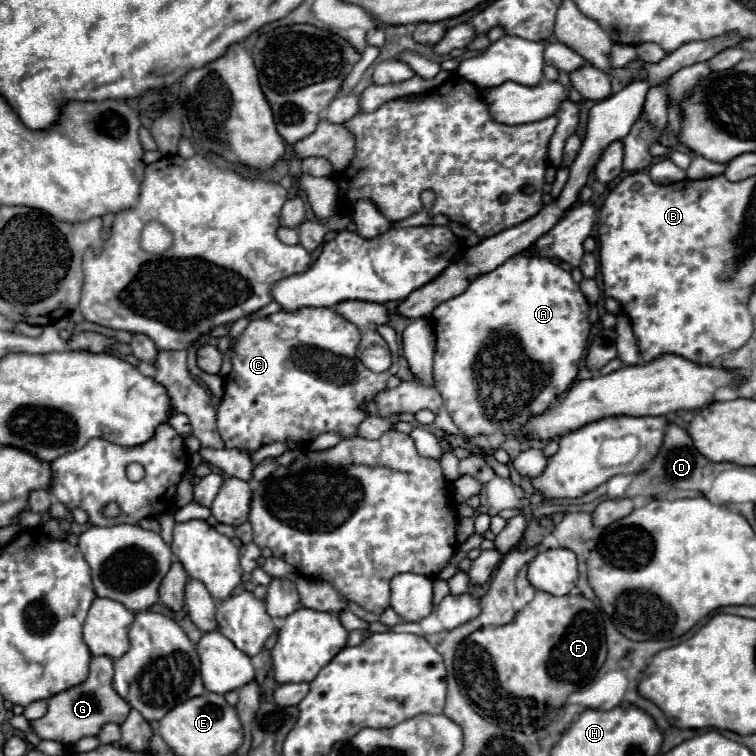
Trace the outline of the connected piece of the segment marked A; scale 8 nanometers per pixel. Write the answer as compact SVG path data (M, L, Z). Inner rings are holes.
M516 254L510 260L506 260L502 266L498 266L494 272L482 274L476 280L470 282L468 290L456 298L450 298L446 302L442 302L434 312L432 312L432 322L434 322L434 332L436 332L436 356L434 356L434 378L436 378L436 390L440 392L444 406L448 410L448 414L452 416L454 424L460 428L460 432L466 438L474 438L480 434L494 434L494 432L504 432L504 434L518 434L530 418L544 414L544 410L548 410L548 406L562 396L572 382L578 376L578 364L584 356L586 344L588 344L588 334L590 334L590 322L588 322L588 302L584 298L584 294L580 292L580 286L572 280L572 276L562 270L558 264L554 264L548 258L536 258L536 256L528 256L528 254Z

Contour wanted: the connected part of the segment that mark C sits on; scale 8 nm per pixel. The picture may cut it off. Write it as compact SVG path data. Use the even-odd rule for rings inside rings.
M300 308L296 312L276 312L266 318L252 320L242 336L234 342L232 354L232 372L226 378L224 396L216 412L218 432L226 444L226 448L236 448L246 454L254 454L260 446L272 442L296 442L296 444L310 444L316 436L324 432L334 432L340 438L358 436L358 426L370 412L364 408L364 402L370 402L380 392L388 390L388 378L398 372L400 360L400 346L396 338L396 330L392 326L380 326L378 330L382 338L386 338L390 352L392 352L392 366L376 374L368 370L358 358L356 348L360 342L358 328L342 318L334 308Z

